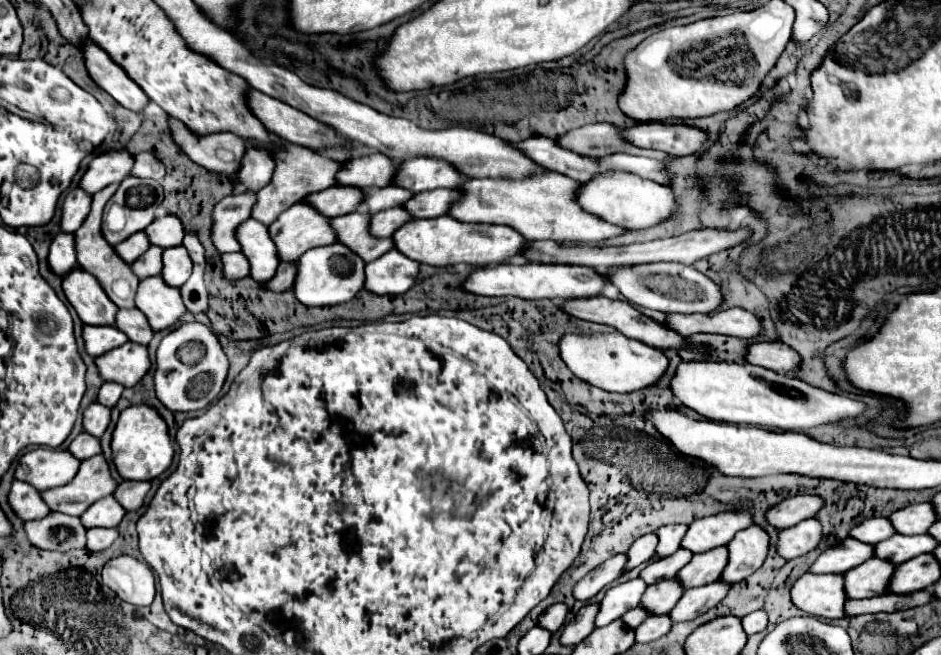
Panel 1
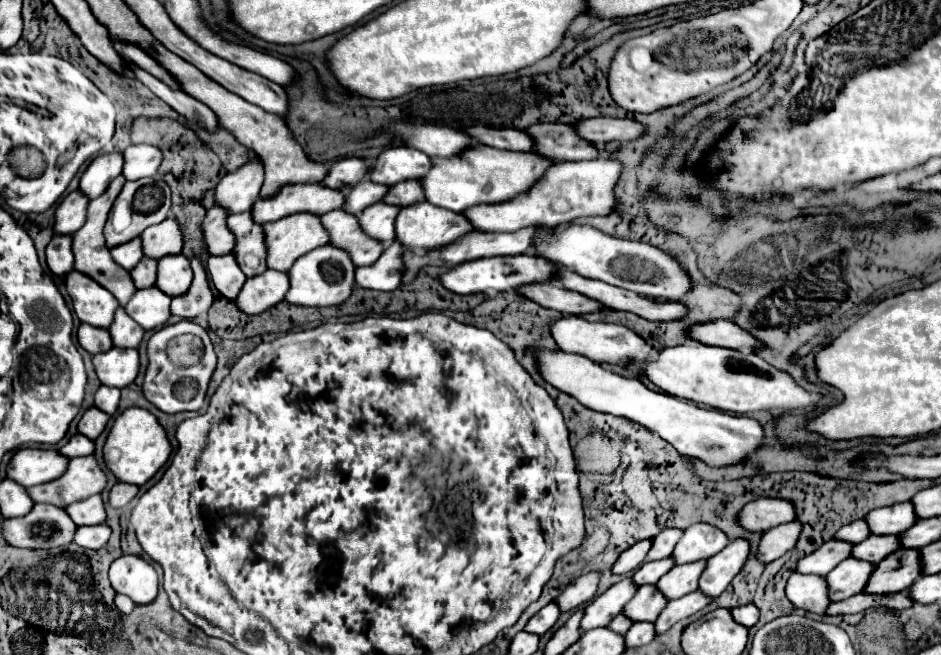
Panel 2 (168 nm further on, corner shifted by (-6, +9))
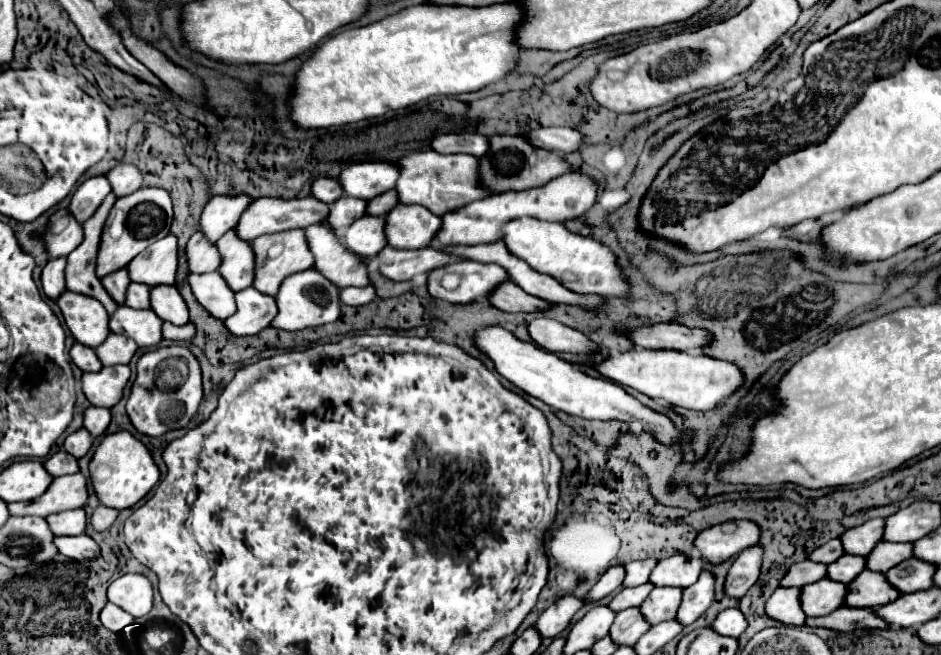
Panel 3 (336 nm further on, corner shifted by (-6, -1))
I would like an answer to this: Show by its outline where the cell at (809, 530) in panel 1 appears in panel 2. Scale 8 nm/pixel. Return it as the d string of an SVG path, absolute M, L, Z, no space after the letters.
M800 520L780 524L780 526L764 532L760 548L758 548L758 558L768 564L768 562L784 556L788 550L792 550L796 546L800 532L802 532Z

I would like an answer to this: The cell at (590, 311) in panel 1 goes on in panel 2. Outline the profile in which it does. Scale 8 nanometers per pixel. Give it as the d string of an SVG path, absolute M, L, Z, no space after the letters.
M530 284L528 288L518 288L518 292L528 296L530 300L536 300L540 306L558 310L562 314L582 316L582 314L606 310L600 302L596 302L580 292L558 288L554 284Z

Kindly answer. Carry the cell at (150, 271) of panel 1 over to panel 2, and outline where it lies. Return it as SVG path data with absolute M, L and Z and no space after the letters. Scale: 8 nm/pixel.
M144 256L132 270L132 280L136 284L136 288L148 288L156 282L156 264L158 260L152 260L150 256Z

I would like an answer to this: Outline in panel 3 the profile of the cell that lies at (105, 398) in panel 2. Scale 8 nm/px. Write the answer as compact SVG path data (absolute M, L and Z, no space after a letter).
M90 406L84 412L84 428L90 432L92 438L98 438L100 434L104 434L104 430L110 424L110 410L108 408L94 408Z

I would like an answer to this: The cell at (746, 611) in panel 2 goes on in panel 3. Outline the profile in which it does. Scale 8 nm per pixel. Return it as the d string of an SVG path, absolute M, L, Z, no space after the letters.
M726 608L722 610L716 620L710 624L710 628L716 632L716 634L722 634L722 636L732 636L732 638L738 638L744 630L746 630L746 618L744 614L738 610L738 608Z

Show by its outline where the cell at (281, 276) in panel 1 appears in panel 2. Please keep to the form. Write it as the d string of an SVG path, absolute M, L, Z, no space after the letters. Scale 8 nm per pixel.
M266 270L264 274L248 278L236 298L236 304L240 304L242 312L260 314L286 296L288 280L290 276L278 270Z

